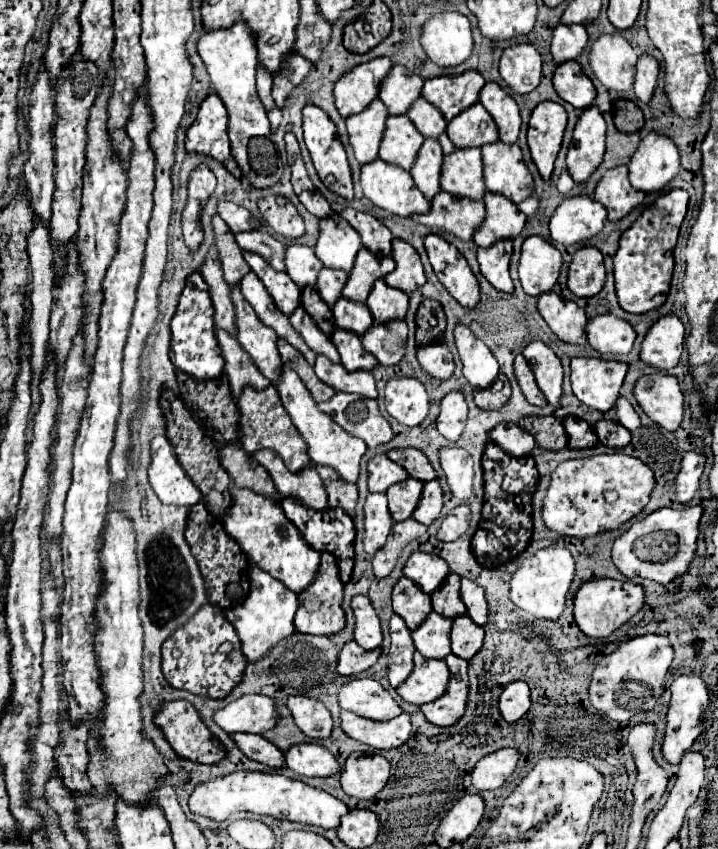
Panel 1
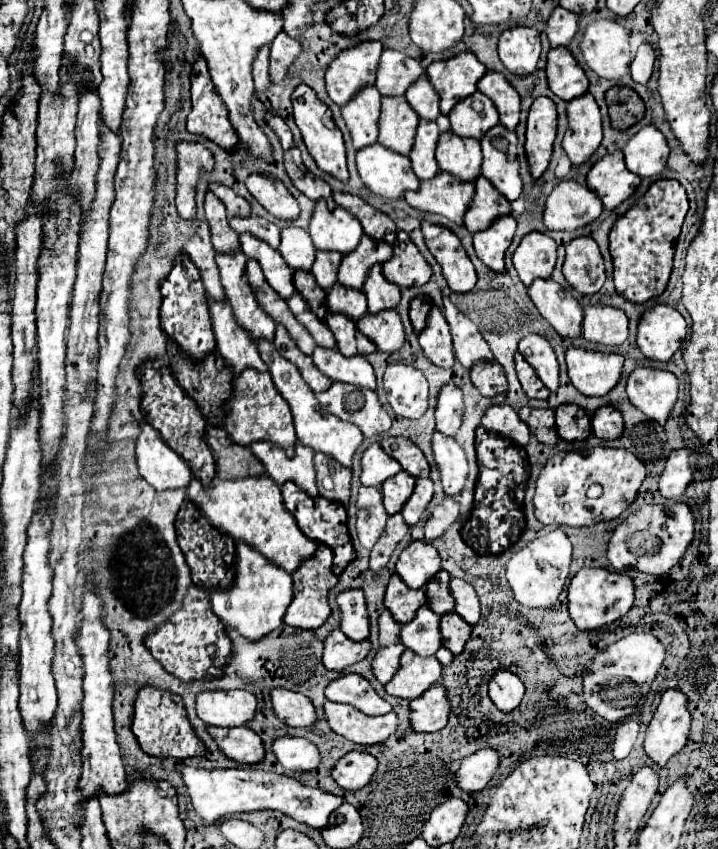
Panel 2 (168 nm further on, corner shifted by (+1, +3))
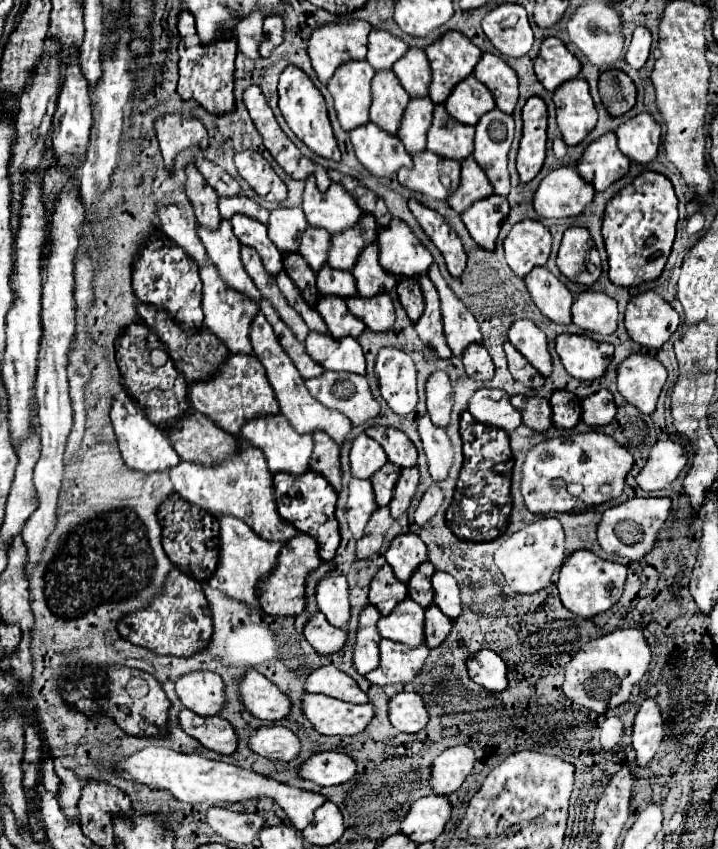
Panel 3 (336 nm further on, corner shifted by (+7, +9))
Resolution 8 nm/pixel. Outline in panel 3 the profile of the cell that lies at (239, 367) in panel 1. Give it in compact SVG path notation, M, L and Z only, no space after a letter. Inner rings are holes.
M207 261L199 269L201 281L203 281L203 313L205 313L205 325L213 335L217 335L231 353L251 353L251 341L249 341L249 329L253 317L259 313L259 305L245 297L243 293L231 289L217 273L215 265Z

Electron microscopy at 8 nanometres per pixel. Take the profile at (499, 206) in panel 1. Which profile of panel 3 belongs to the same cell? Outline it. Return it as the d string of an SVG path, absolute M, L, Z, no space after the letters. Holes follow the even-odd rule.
M467 157L461 161L461 183L459 187L447 197L447 203L457 211L463 213L467 207L471 207L475 201L485 199L493 193L493 187L483 173L483 169L477 165L473 157Z

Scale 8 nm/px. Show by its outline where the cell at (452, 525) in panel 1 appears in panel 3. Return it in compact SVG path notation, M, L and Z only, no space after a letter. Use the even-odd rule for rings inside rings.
M437 485L429 487L423 493L423 497L421 497L421 501L419 501L417 509L415 509L415 521L417 521L417 525L425 525L437 513L441 503L443 503L443 491Z

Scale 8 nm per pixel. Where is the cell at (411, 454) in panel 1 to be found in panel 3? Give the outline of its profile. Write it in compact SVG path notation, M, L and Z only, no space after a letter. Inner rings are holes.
M375 425L375 427L365 429L365 433L369 437L373 437L385 449L387 459L391 463L395 463L397 467L413 467L413 465L417 465L417 449L403 431L399 431L395 427Z

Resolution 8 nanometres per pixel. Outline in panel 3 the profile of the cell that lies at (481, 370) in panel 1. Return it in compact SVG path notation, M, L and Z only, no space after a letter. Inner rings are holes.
M433 263L427 271L429 279L435 283L439 297L441 297L441 313L443 313L443 325L445 325L445 337L455 357L461 357L465 347L469 343L481 343L481 331L477 319L469 313L469 309L463 305L463 301L449 289L447 281L439 273L437 263Z

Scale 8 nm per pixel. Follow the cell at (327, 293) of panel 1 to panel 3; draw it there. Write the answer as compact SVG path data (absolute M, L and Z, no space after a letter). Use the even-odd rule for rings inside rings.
M319 227L305 229L299 243L299 253L305 257L309 267L313 267L313 271L319 271L325 265L329 243L331 243L331 235L325 229L319 229Z

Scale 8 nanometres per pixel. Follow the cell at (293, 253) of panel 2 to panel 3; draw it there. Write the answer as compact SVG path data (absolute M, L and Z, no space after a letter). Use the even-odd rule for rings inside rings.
M279 207L271 211L267 231L279 251L297 251L297 243L301 241L305 227L309 227L309 223L301 207Z

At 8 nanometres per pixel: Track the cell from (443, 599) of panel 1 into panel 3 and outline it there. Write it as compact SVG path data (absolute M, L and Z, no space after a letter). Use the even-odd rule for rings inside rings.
M425 561L413 571L409 583L407 583L407 595L419 603L421 607L429 607L433 601L433 589L431 589L431 575L435 573L435 567Z

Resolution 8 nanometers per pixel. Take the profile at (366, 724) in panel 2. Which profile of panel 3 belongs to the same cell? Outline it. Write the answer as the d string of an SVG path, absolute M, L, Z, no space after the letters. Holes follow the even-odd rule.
M305 693L301 697L303 715L311 721L313 729L321 735L357 735L365 731L367 723L373 719L373 705L353 705L325 695Z

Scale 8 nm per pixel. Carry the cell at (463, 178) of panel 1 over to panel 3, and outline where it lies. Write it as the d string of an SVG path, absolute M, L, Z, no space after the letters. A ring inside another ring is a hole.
M435 105L433 111L433 123L427 131L427 149L447 157L447 159L465 159L473 153L473 135L475 127L463 125L457 119L453 119L445 105Z

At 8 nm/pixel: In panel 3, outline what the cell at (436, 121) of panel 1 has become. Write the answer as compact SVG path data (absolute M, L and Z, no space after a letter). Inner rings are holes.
M411 47L405 57L393 63L393 71L411 97L427 95L427 87L431 83L431 67L423 49Z

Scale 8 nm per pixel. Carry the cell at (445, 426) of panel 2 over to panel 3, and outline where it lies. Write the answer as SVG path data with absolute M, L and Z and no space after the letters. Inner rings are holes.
M435 371L425 383L427 391L427 413L431 421L439 427L447 427L451 407L453 407L453 389L445 371Z

